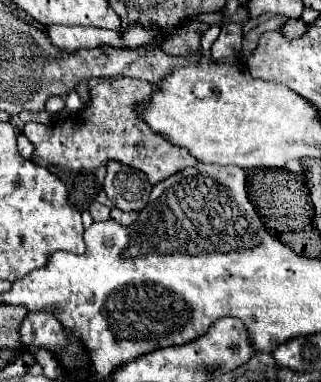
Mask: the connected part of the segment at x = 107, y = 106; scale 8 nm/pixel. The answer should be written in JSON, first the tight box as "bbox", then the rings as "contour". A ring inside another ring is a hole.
{"bbox":[23,76,195,184],"contour":[[[123,76],[101,80],[95,88],[91,88],[91,102],[83,112],[83,122],[75,116],[75,124],[25,124],[23,134],[35,146],[31,160],[43,166],[57,164],[71,172],[91,172],[107,160],[119,160],[145,172],[151,184],[157,184],[167,176],[195,164],[195,158],[185,148],[167,142],[163,136],[151,132],[141,120],[137,120],[133,106],[147,100],[151,92],[153,86],[141,80],[131,80]]]}

